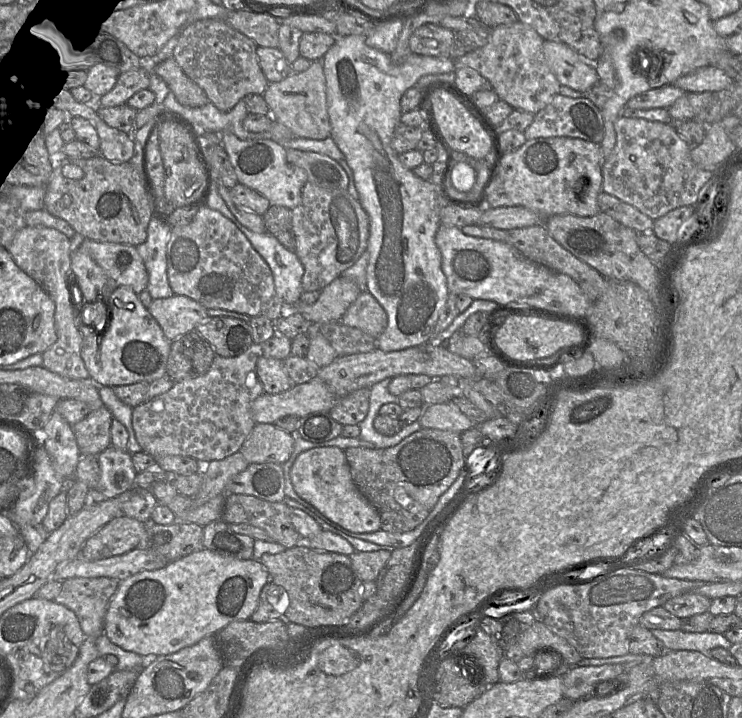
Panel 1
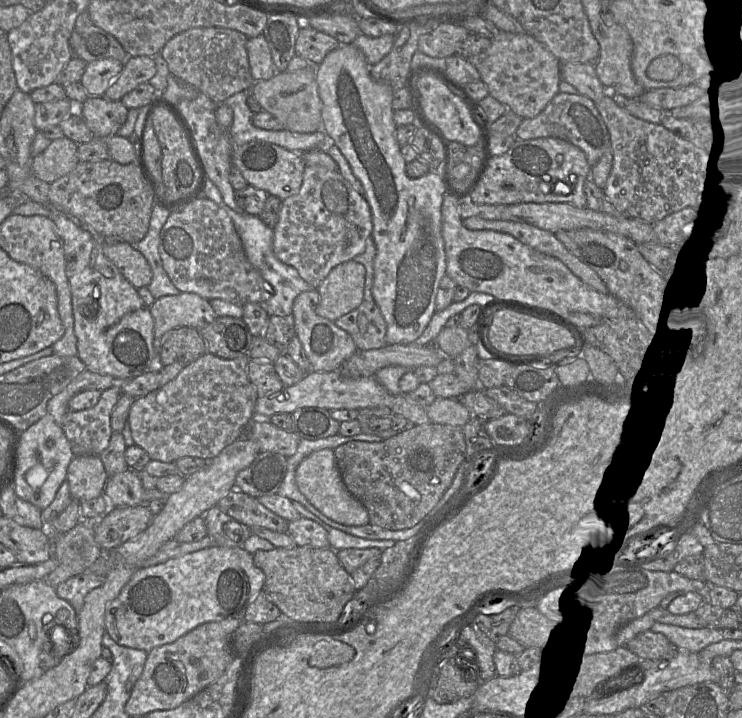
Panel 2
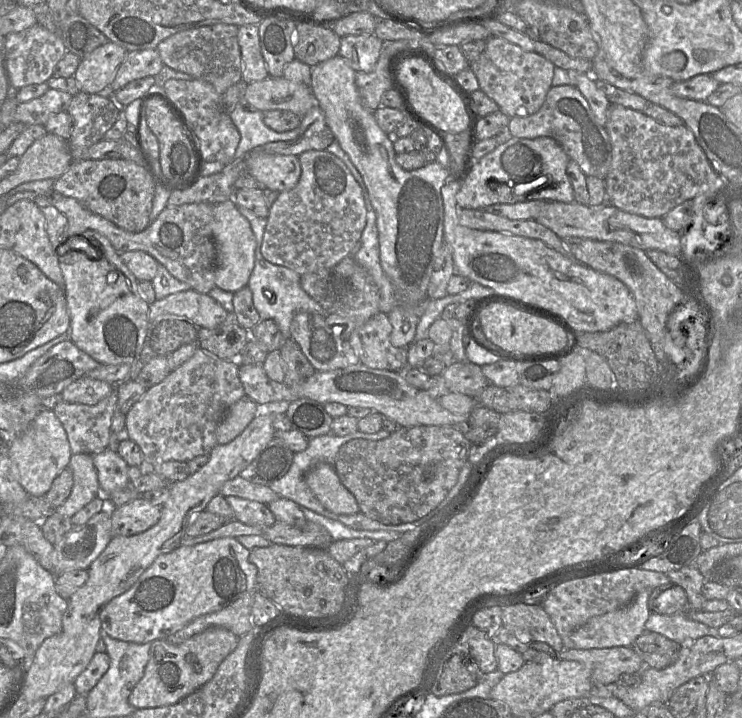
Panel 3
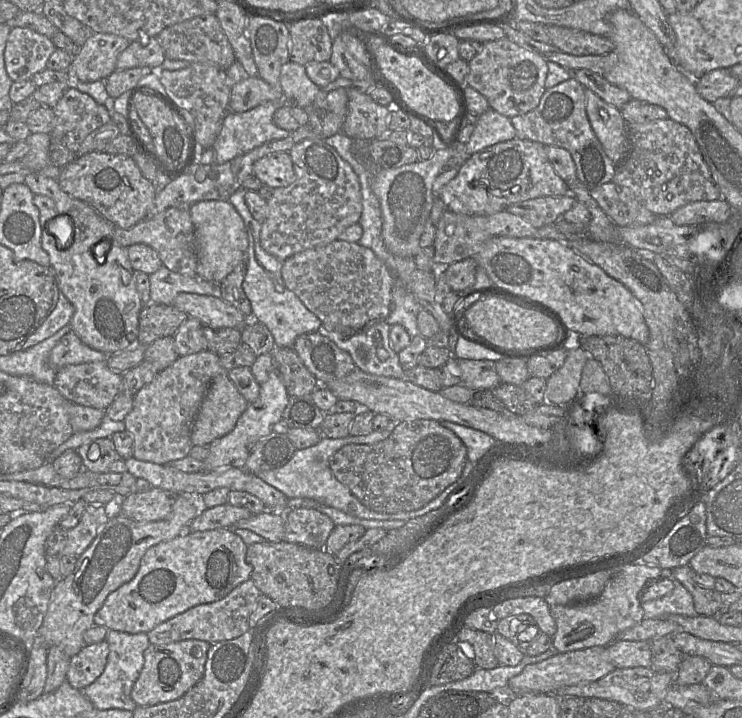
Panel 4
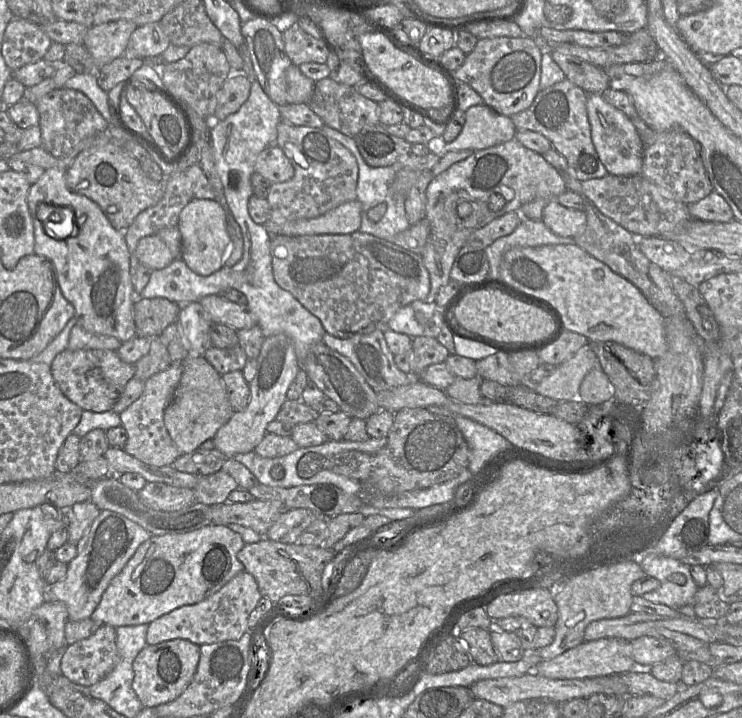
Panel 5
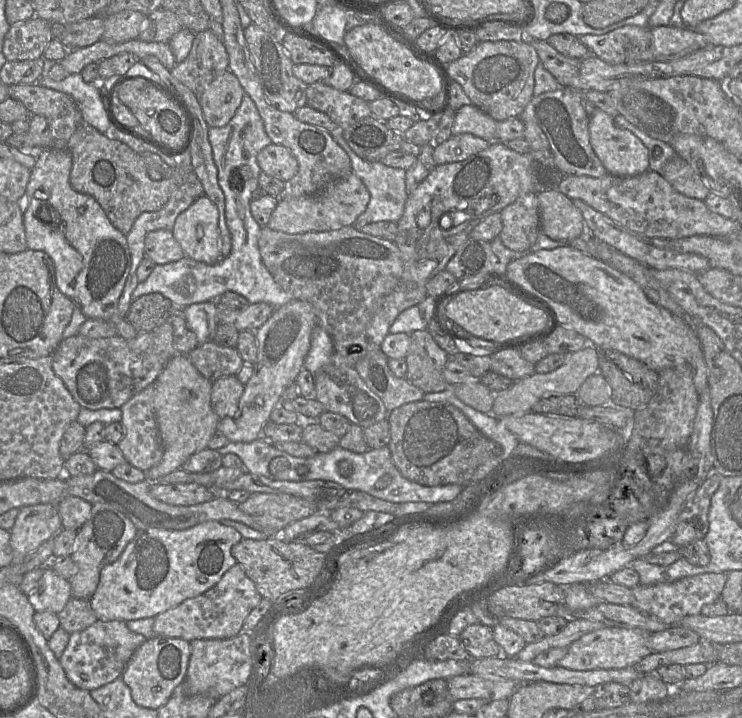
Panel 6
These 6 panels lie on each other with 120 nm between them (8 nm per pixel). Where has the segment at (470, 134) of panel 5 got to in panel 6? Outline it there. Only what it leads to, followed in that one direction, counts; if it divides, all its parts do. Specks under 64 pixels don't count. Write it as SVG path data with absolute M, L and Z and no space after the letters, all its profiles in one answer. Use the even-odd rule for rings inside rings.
M474 105L456 111L452 135L469 133L489 142L496 141L497 121Z

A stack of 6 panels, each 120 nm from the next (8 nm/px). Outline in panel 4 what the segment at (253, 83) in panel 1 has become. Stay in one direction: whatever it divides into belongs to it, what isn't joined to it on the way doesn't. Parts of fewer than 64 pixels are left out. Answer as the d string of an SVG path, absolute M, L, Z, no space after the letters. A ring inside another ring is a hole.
M215 14L201 15L163 29L157 36L165 58L217 66L225 72L236 61L235 53Z

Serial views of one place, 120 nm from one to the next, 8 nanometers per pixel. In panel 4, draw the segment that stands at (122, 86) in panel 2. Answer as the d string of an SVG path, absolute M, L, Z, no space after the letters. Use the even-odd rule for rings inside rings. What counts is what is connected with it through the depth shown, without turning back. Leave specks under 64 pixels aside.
M157 37L150 38L148 42L133 41L119 55L116 69L126 70L137 67L157 68L164 60L165 54Z

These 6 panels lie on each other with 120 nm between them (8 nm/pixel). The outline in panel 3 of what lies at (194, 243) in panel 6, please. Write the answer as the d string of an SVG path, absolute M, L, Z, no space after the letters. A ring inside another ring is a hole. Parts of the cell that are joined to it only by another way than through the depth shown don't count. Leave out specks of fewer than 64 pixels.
M233 199L213 206L213 239L217 253L215 285L222 290L235 293L248 286L255 264L256 238L249 221L238 211Z

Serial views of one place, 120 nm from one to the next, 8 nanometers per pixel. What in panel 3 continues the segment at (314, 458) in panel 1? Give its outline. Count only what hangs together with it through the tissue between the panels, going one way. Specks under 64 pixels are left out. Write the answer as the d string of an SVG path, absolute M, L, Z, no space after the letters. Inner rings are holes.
M332 464L315 465L306 475L306 482L326 509L342 515L360 512L355 496L341 483Z

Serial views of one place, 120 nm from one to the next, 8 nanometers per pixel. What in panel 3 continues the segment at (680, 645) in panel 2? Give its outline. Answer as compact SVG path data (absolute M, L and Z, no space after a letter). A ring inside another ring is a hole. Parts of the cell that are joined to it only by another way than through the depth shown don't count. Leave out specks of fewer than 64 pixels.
M687 609L673 615L651 612L645 623L645 630L659 633L681 645L710 635L711 629L705 624L689 618L688 611Z

